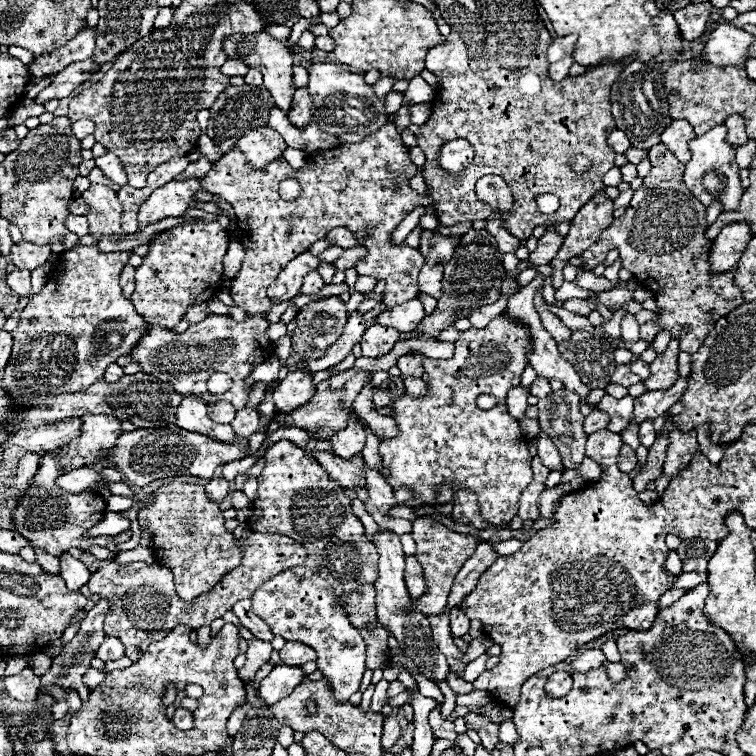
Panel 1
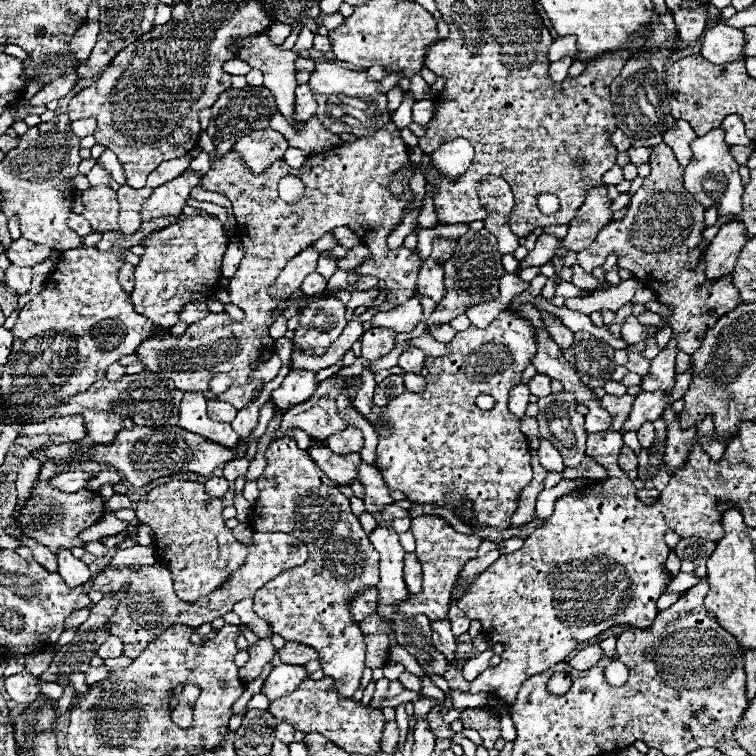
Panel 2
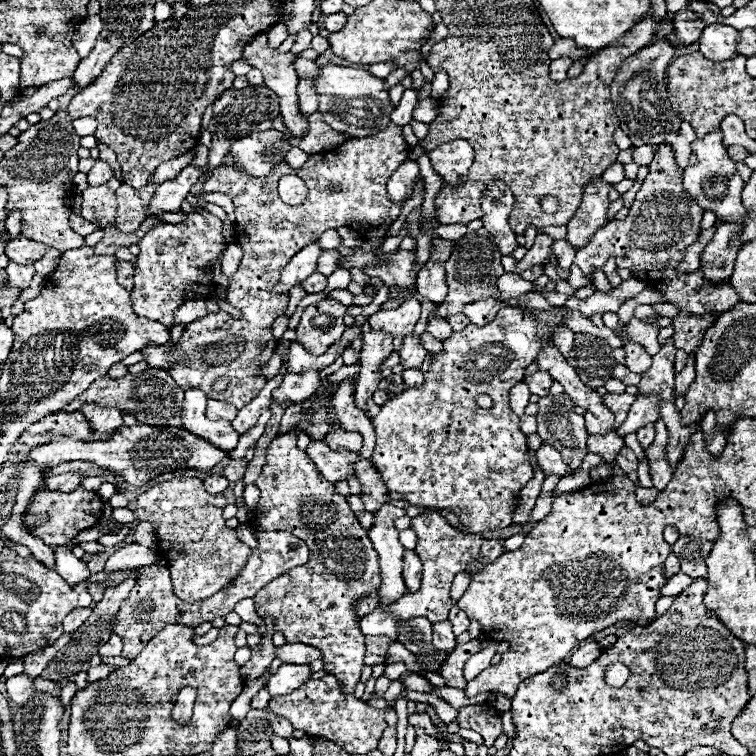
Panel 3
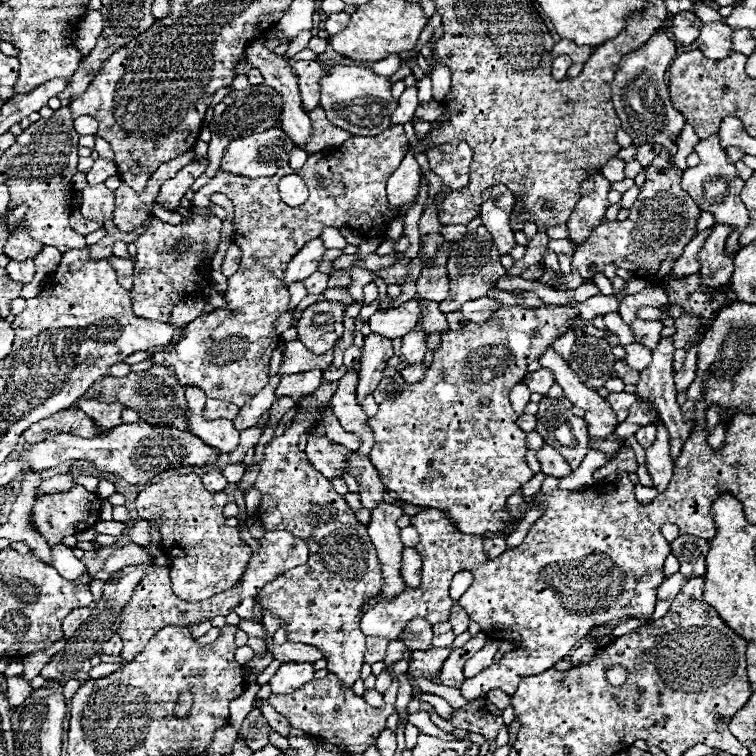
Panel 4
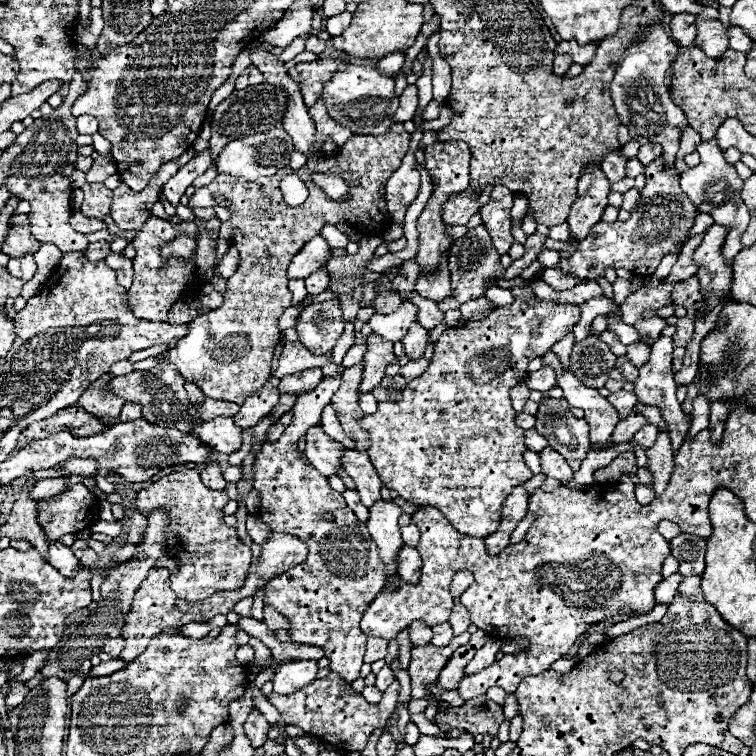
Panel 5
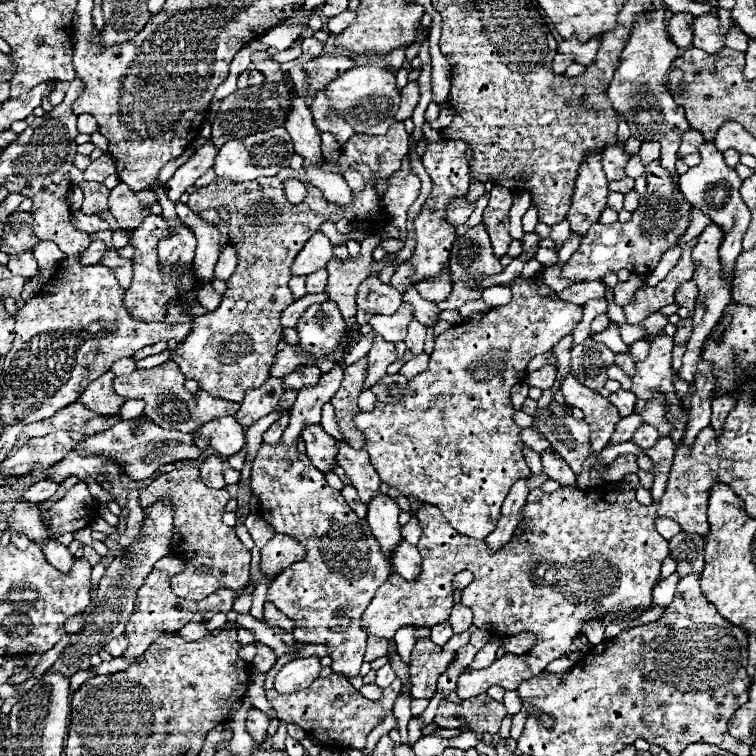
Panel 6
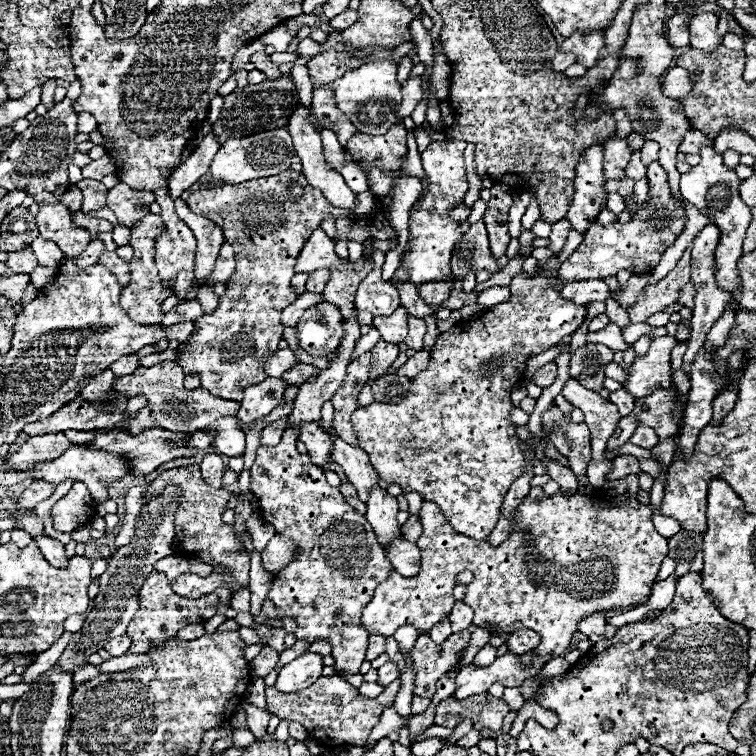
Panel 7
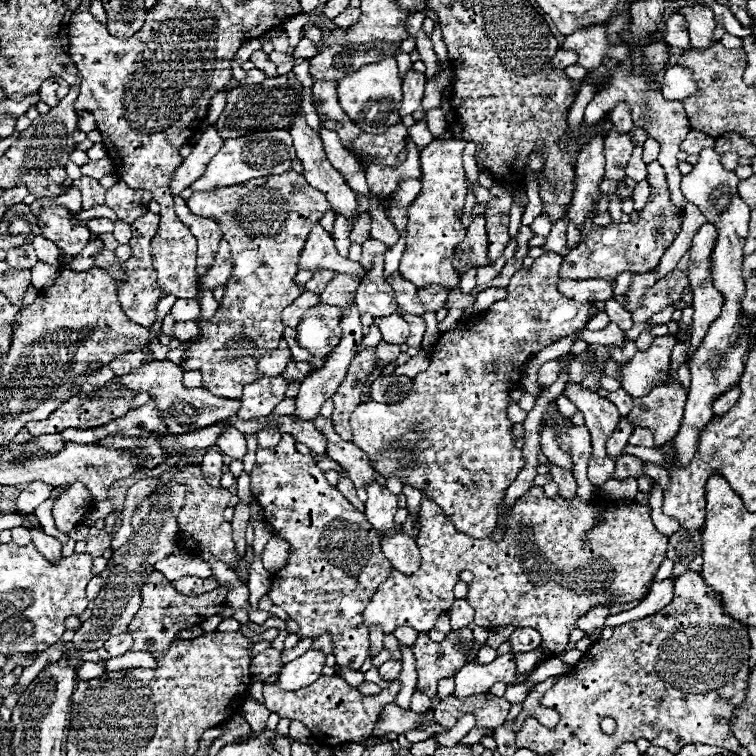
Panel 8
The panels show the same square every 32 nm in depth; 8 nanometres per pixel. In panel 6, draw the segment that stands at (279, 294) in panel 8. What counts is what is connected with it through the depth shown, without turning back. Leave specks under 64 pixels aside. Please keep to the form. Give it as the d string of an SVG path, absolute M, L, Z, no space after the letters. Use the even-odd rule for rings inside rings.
M394 122L388 134L384 136L368 136L354 134L344 146L339 159L339 168L332 163L324 163L324 170L342 173L352 167L362 172L366 180L366 190L354 194L354 200L348 208L340 208L332 202L326 202L318 188L306 182L302 170L286 168L284 172L264 178L252 180L244 184L232 184L230 180L214 180L212 184L198 188L190 194L188 206L194 212L202 212L206 208L212 210L228 210L230 218L228 226L228 242L238 252L236 272L226 282L226 292L222 296L220 306L206 316L198 316L192 320L192 336L182 340L176 350L172 350L172 362L180 364L180 370L186 378L198 378L200 388L208 394L222 400L240 400L248 388L256 388L268 378L268 364L276 354L276 346L282 340L280 314L286 306L294 302L294 294L288 288L292 278L290 266L294 264L296 254L306 244L312 232L320 230L322 222L332 220L338 222L342 218L376 224L376 220L384 218L382 198L374 190L374 172L380 172L382 178L388 178L392 172L400 170L402 158L408 154L408 132L402 122ZM296 178L300 180L308 194L302 204L290 204L284 194L284 180Z

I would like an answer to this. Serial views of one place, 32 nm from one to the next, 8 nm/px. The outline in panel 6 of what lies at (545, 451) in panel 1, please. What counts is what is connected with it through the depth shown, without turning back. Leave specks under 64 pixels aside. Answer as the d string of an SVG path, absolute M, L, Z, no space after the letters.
M542 452L542 466L544 474L548 474L552 480L556 480L564 488L576 488L576 474L568 468L568 464L552 452Z

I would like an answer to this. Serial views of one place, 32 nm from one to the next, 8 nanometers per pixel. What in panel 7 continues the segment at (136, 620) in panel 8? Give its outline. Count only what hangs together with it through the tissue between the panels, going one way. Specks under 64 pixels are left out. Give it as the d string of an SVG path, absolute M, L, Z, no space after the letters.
M154 570L146 578L144 586L140 588L140 608L134 614L134 618L126 630L126 634L132 636L132 646L128 652L150 652L152 648L158 648L164 642L172 640L178 634L178 630L182 630L190 624L206 622L208 618L212 618L218 612L218 608L224 608L224 610L230 608L230 590L228 588L218 588L216 592L202 596L202 598L184 598L172 590L168 578L162 572Z

